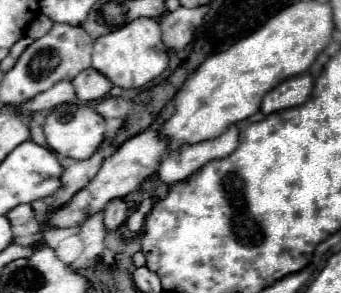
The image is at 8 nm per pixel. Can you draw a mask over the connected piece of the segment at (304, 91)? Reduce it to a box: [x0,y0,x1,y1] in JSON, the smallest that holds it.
[262,72,314,114]

